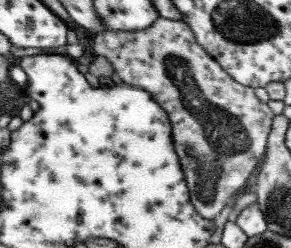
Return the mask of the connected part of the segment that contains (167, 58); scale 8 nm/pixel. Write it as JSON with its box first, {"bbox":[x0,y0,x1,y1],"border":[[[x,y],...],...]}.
{"bbox":[90,16,272,221],"border":[[[158,16],[146,29],[138,31],[102,31],[92,39],[90,49],[104,57],[122,82],[146,90],[164,110],[171,125],[171,137],[180,170],[195,213],[214,221],[238,189],[245,188],[248,176],[265,152],[272,110],[258,101],[252,88],[234,81],[196,42],[192,30],[182,20]]]}

